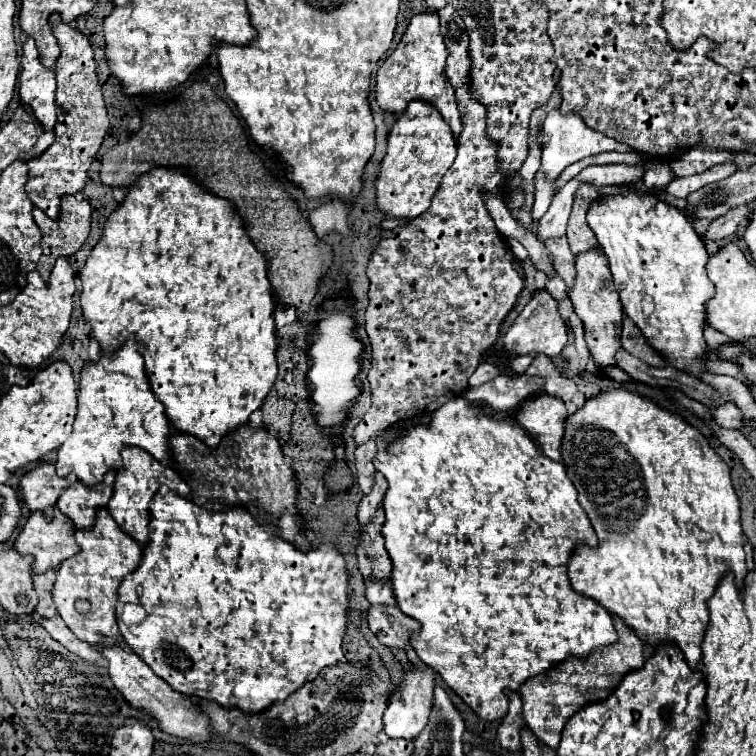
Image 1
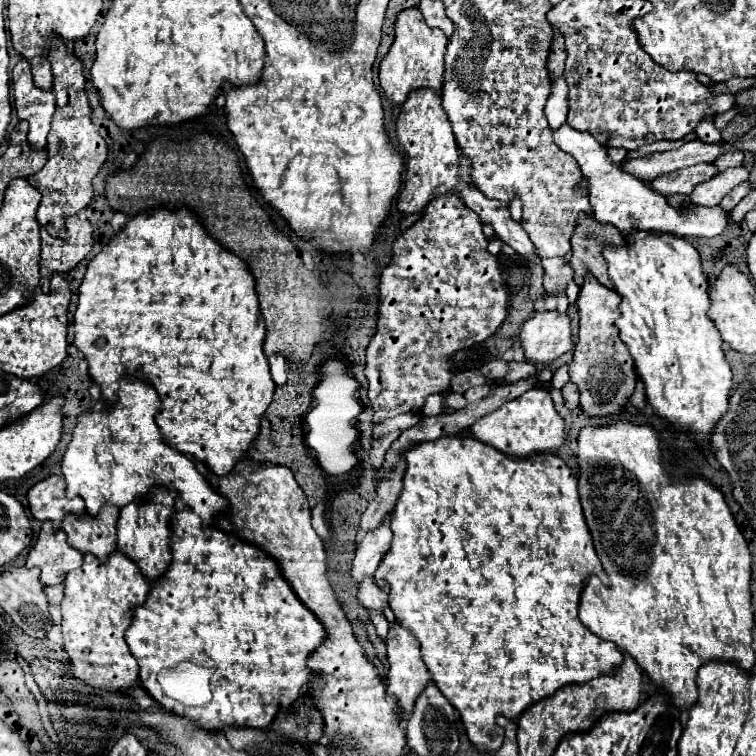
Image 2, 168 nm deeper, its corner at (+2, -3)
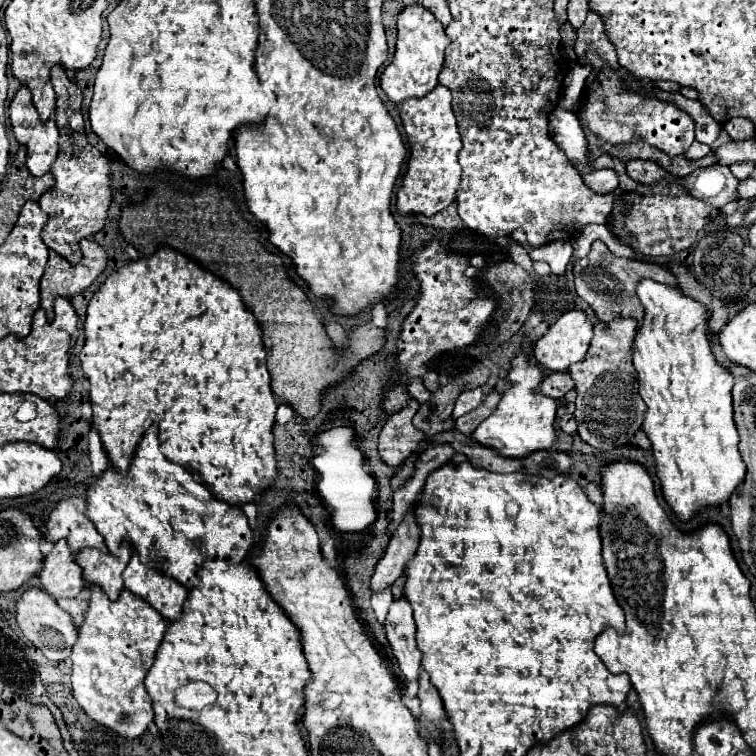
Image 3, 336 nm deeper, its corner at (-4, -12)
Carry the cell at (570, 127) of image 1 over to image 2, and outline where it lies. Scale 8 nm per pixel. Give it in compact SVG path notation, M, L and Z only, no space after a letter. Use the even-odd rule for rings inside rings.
M558 77L552 83L552 93L548 97L548 103L544 107L546 119L550 123L550 127L560 127L562 123L566 123L566 115L568 115L568 85L564 81L564 77Z

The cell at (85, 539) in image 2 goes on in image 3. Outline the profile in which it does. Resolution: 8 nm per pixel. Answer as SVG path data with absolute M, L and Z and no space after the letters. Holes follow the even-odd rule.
M122 540L120 544L120 556L114 554L102 554L98 548L82 548L82 552L76 554L76 562L80 564L84 578L90 584L98 584L110 600L116 600L122 584L122 572L132 556L132 548L128 540Z

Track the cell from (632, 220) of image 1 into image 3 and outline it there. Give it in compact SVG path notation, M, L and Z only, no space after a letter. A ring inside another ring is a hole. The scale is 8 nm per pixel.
M642 278L636 284L636 296L644 306L644 320L632 342L632 364L640 382L638 392L648 406L642 428L652 442L662 494L672 510L682 520L688 520L698 510L728 500L746 474L746 466L738 454L738 432L732 418L734 376L716 360L712 352L708 336L708 312L704 304L688 298L678 286L668 286L650 278Z

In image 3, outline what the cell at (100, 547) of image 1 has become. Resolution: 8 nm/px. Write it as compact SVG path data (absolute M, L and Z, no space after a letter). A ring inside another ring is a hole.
M96 584L86 586L86 590L90 592L90 600L88 600L84 624L78 628L78 640L70 652L72 694L92 720L96 720L102 726L108 726L110 730L114 730L126 738L136 738L148 728L150 720L154 718L152 700L144 688L144 676L152 664L158 644L164 638L166 620L162 618L162 614L158 614L158 610L154 606L150 606L146 600L134 596L126 588L120 592L118 600L108 600L106 592L102 592L102 588L98 588Z

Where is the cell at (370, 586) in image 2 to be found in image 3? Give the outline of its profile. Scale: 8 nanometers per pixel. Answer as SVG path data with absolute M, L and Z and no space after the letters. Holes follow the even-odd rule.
M406 514L402 524L396 528L386 556L378 562L374 576L370 580L372 592L382 592L390 588L406 570L410 560L414 558L414 552L420 542L420 526L416 524L414 514Z

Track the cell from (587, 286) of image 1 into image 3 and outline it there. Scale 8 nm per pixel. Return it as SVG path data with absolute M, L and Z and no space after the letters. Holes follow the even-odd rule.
M614 318L610 322L598 322L594 326L594 338L586 358L568 368L576 384L576 420L578 434L582 440L592 444L600 452L608 452L614 446L630 444L634 432L642 426L646 404L638 394L638 380L630 360L632 340L638 328L638 320L634 318Z

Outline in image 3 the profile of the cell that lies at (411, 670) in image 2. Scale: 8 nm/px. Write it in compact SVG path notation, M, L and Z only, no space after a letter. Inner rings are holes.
M404 598L390 606L384 630L406 680L418 682L418 676L422 672L422 652L418 652L414 640L416 626L412 618L412 608Z

